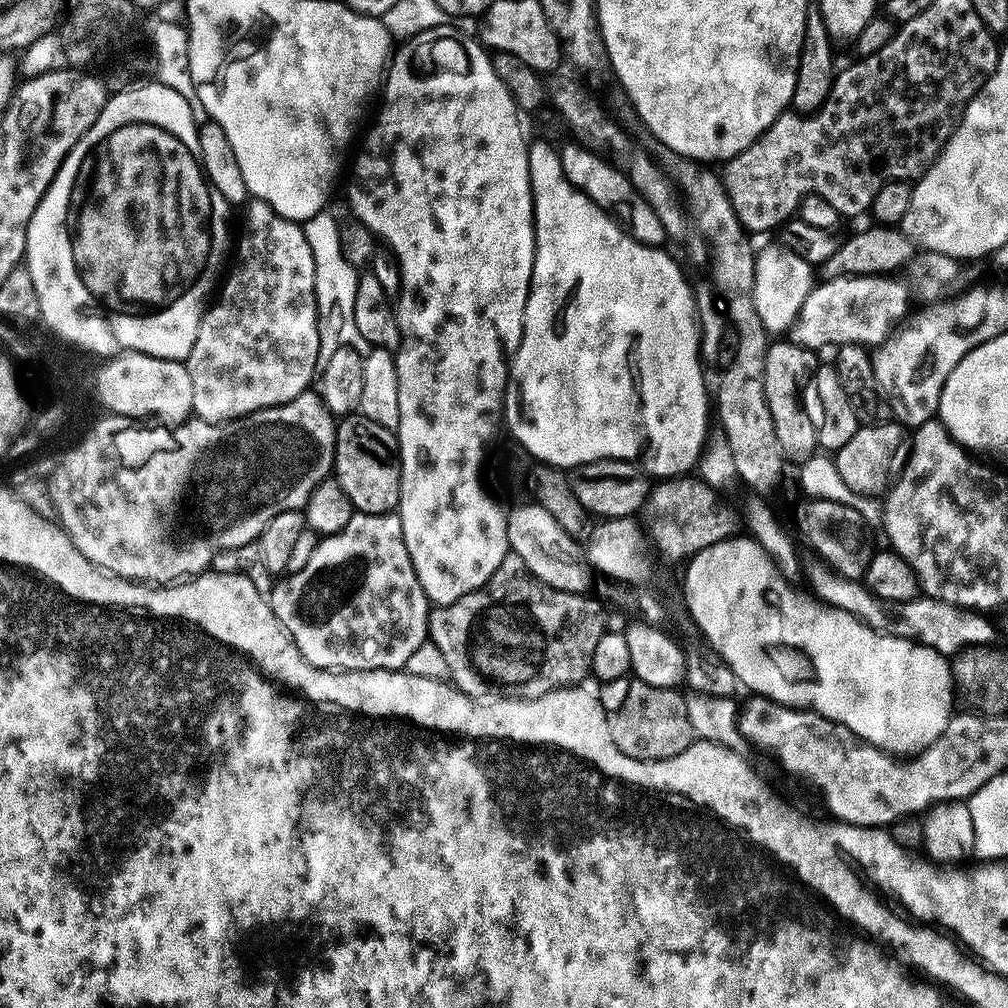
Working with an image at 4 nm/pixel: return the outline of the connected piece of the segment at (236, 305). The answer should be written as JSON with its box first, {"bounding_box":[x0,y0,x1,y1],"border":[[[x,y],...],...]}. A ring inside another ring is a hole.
{"bounding_box":[187,199,320,424],"border":[[[249,199],[244,212],[244,233],[240,236],[240,245],[235,245],[236,265],[232,273],[225,275],[222,280],[222,287],[215,297],[216,305],[209,307],[204,315],[200,317],[198,326],[198,338],[194,338],[194,346],[187,358],[188,373],[190,374],[190,386],[194,386],[194,402],[192,403],[193,413],[199,419],[211,424],[222,424],[225,420],[237,420],[240,416],[249,416],[251,412],[257,412],[263,408],[273,408],[279,404],[290,402],[298,398],[298,394],[309,391],[311,382],[318,372],[320,359],[320,339],[318,338],[318,318],[316,317],[316,283],[314,282],[314,254],[310,250],[310,242],[306,242],[306,234],[303,227],[295,220],[287,220],[277,214],[269,204],[261,200]]]}

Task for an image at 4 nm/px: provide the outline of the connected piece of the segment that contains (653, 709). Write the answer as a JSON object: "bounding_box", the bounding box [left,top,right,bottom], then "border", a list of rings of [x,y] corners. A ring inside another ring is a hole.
{"bounding_box":[608,679,693,760],"border":[[[633,679],[626,702],[621,709],[611,713],[608,721],[614,746],[618,746],[622,754],[630,754],[630,758],[639,760],[669,760],[682,754],[693,741],[688,739],[688,701],[680,694],[675,688],[659,688]]]}

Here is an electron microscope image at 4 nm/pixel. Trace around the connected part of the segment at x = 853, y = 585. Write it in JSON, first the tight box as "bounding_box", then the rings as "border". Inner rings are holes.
{"bounding_box":[806,567,996,658],"border":[[[827,567],[807,569],[806,576],[812,579],[812,588],[823,603],[846,610],[858,617],[868,628],[883,636],[897,636],[903,640],[912,640],[932,648],[942,657],[955,658],[965,649],[982,648],[995,645],[996,628],[985,615],[974,610],[955,608],[940,600],[917,598],[914,600],[881,600],[864,587],[856,578],[843,578]]]}

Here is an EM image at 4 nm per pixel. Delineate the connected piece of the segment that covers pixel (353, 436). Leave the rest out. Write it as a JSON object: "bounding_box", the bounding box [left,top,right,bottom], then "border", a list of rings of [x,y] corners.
{"bounding_box":[334,414,400,514],"border":[[[349,414],[336,425],[336,449],[334,450],[334,478],[346,490],[346,498],[350,498],[356,512],[366,514],[386,514],[396,512],[400,506],[400,444],[396,441],[396,433],[386,426],[378,426],[378,422],[370,422],[370,418],[359,414]]]}

